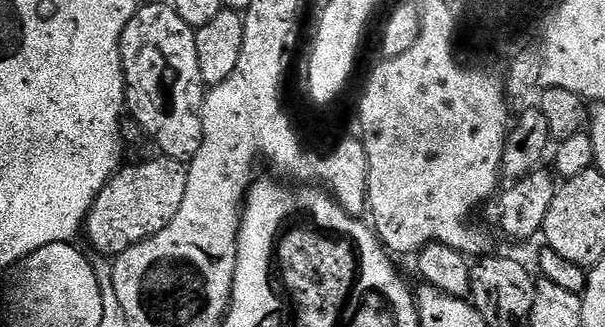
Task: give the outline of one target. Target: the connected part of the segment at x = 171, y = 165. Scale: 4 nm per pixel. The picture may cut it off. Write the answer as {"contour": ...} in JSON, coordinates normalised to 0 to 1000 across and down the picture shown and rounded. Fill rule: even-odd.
{"contour":[[[248,477],[238,489],[221,492],[220,502],[221,508],[213,508],[213,502],[202,505],[200,517],[187,535],[187,547],[164,587],[164,599],[157,612],[150,648],[140,664],[140,688],[137,694],[139,725],[147,725],[149,746],[167,774],[167,783],[180,783],[174,777],[182,777],[182,783],[202,777],[203,771],[210,771],[210,758],[217,758],[223,746],[230,746],[236,734],[256,722],[269,697],[276,697],[276,685],[283,685],[289,648],[296,648],[296,636],[302,627],[302,599],[309,590],[309,538],[312,535],[307,498],[291,495],[286,483],[274,483],[271,477]]]}

